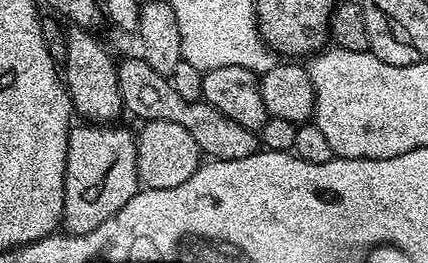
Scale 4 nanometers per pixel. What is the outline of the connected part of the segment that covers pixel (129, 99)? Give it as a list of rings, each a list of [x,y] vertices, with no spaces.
[[[143,58],[120,60],[117,63],[117,76],[121,106],[126,112],[130,111],[140,121],[175,121],[175,125],[183,125],[183,129],[195,137],[195,145],[199,145],[202,156],[213,161],[239,161],[239,157],[251,157],[259,150],[258,132],[243,129],[243,125],[231,121],[231,117],[223,117],[223,113],[219,113],[219,109],[210,103],[192,103],[169,84],[168,78],[151,69]]]

